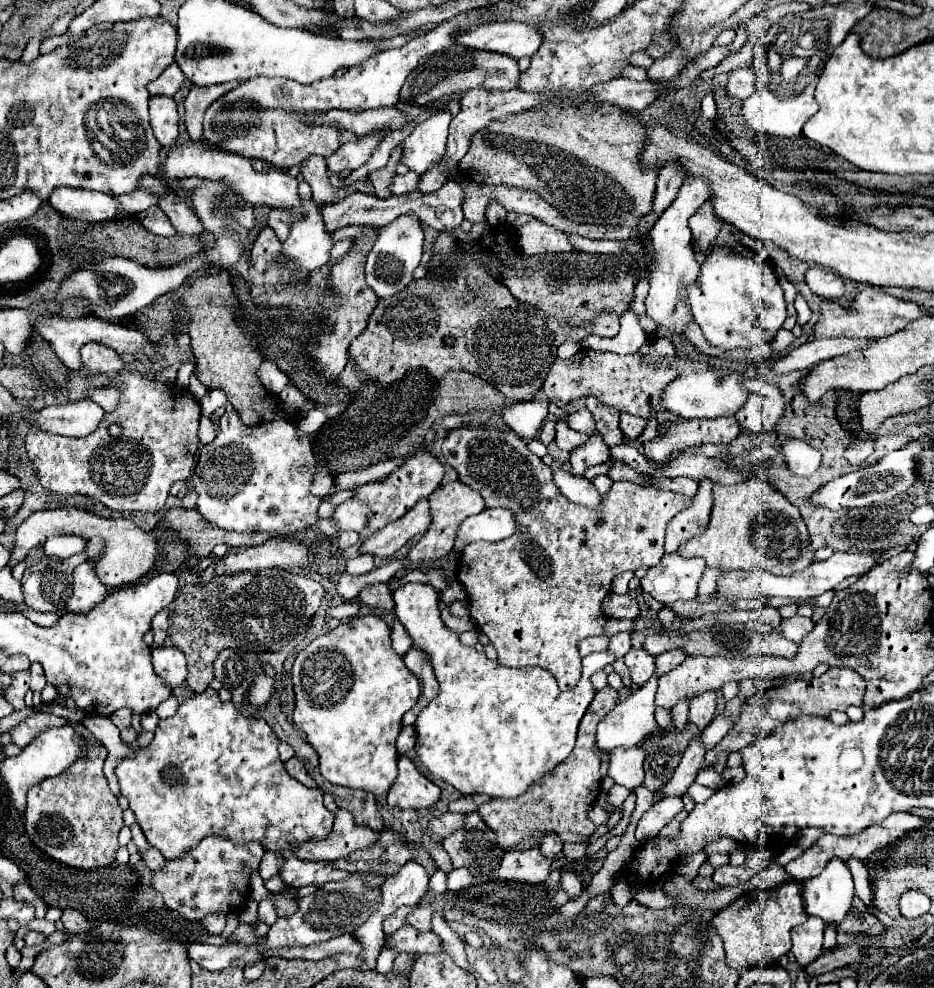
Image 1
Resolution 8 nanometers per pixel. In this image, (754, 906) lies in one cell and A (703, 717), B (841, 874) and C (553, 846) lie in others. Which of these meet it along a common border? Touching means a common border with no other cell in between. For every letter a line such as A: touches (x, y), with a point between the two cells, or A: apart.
A: apart
B: touches (802, 898)
C: apart

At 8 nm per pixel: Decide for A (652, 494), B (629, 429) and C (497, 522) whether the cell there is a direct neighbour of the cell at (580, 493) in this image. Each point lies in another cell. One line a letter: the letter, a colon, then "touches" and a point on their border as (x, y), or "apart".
A: touches (571, 500)
B: apart
C: apart

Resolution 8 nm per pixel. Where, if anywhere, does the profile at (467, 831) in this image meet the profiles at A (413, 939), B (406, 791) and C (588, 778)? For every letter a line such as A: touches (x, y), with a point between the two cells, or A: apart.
A: apart
B: apart
C: touches (491, 830)

